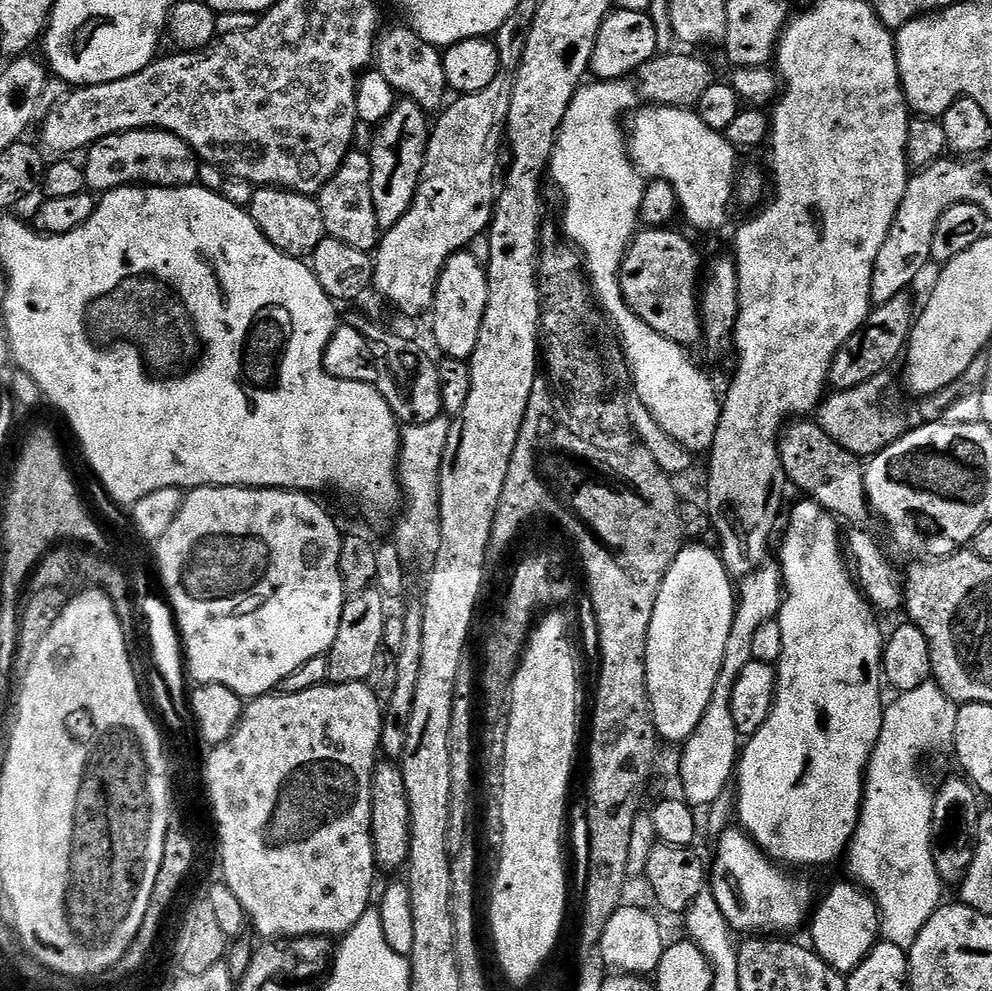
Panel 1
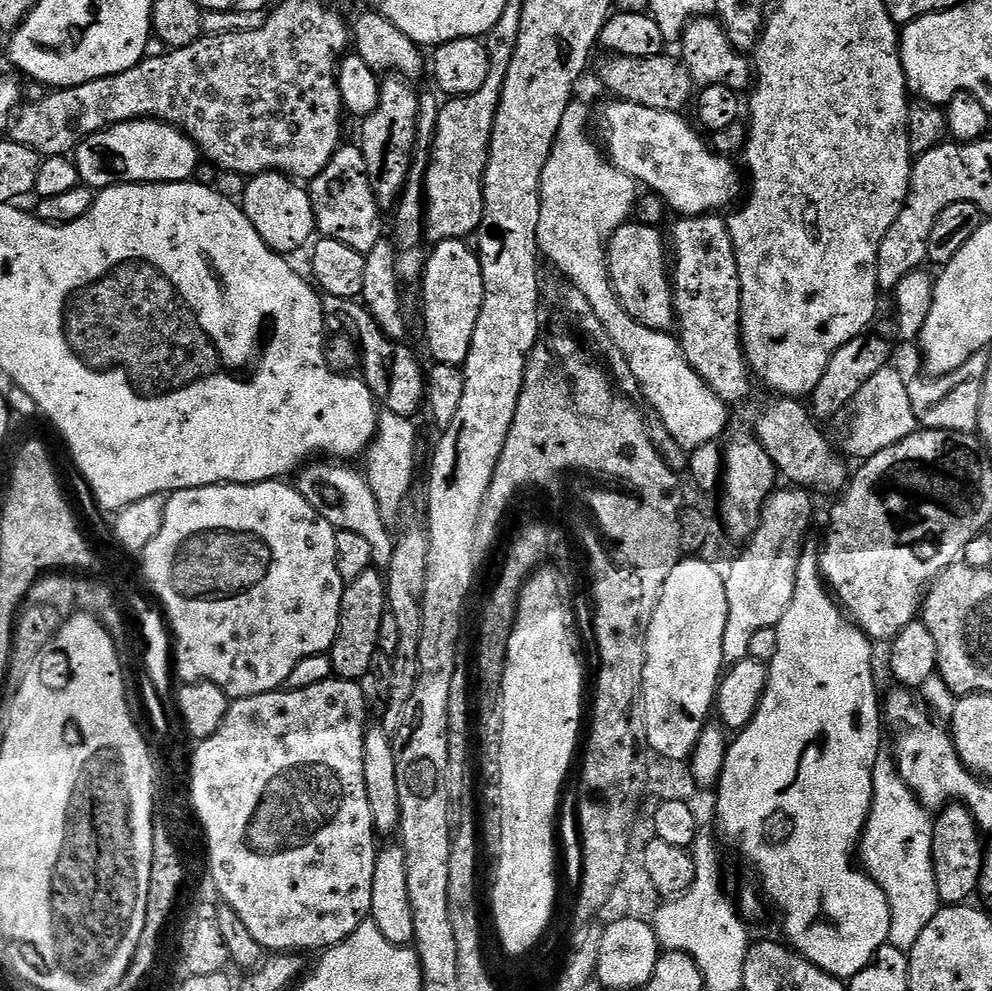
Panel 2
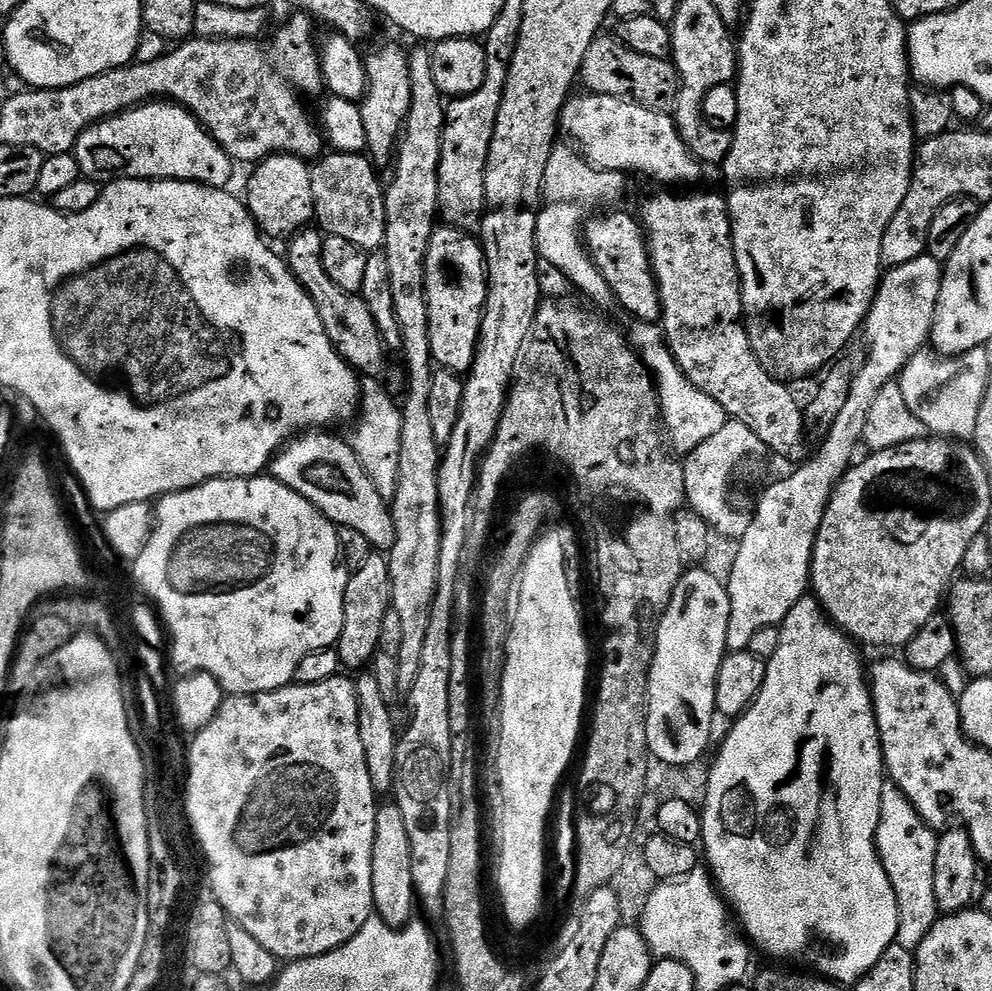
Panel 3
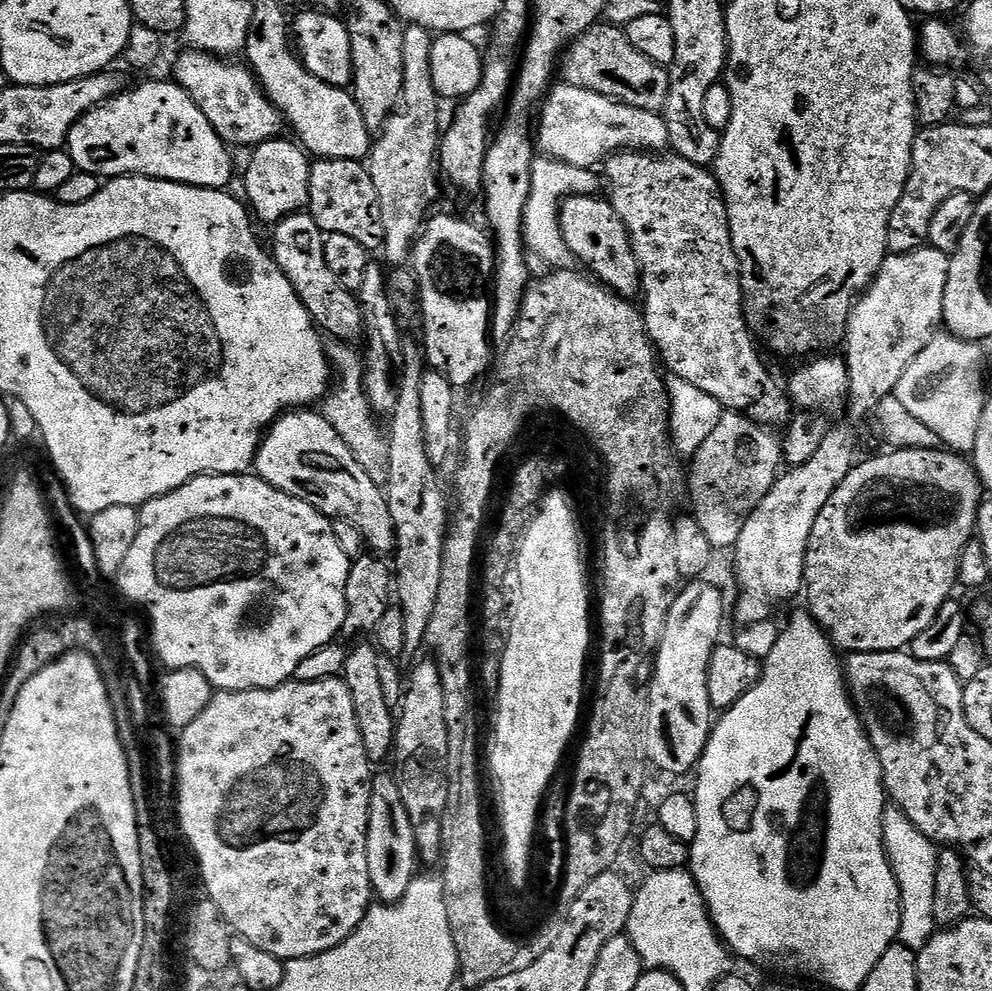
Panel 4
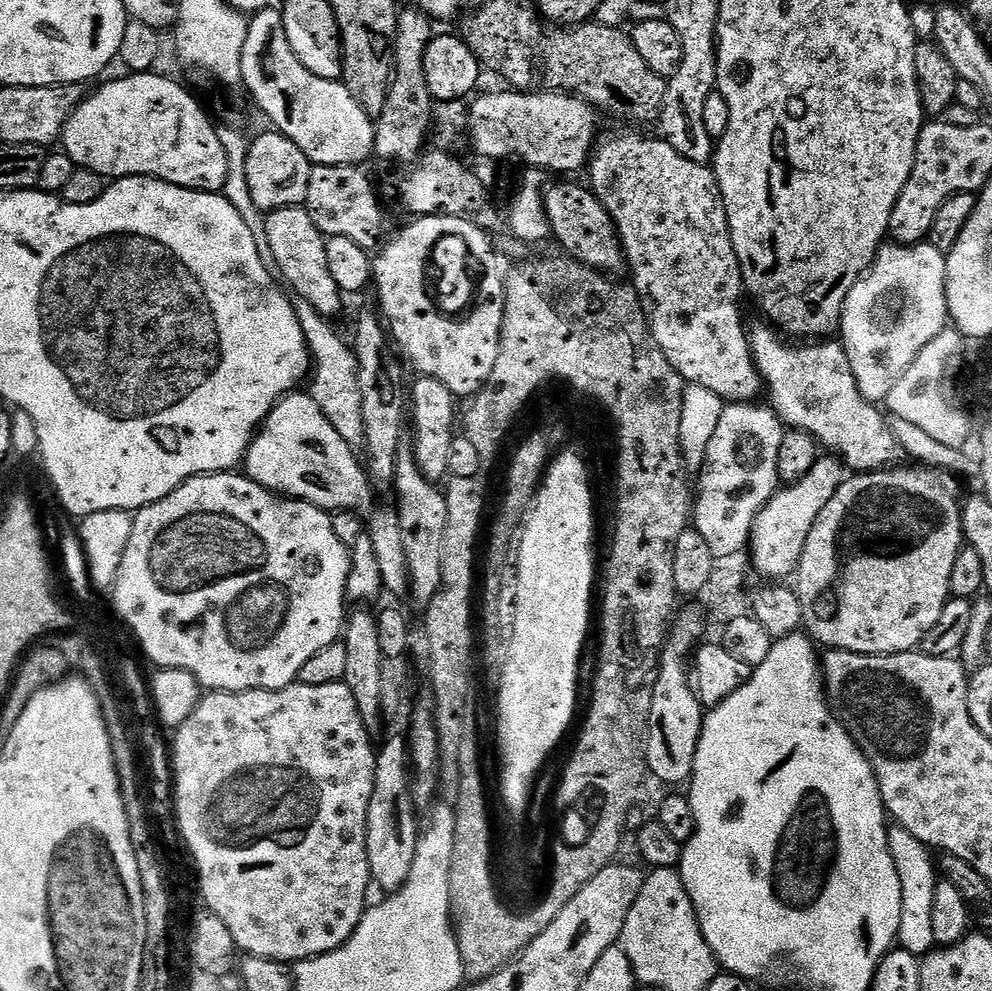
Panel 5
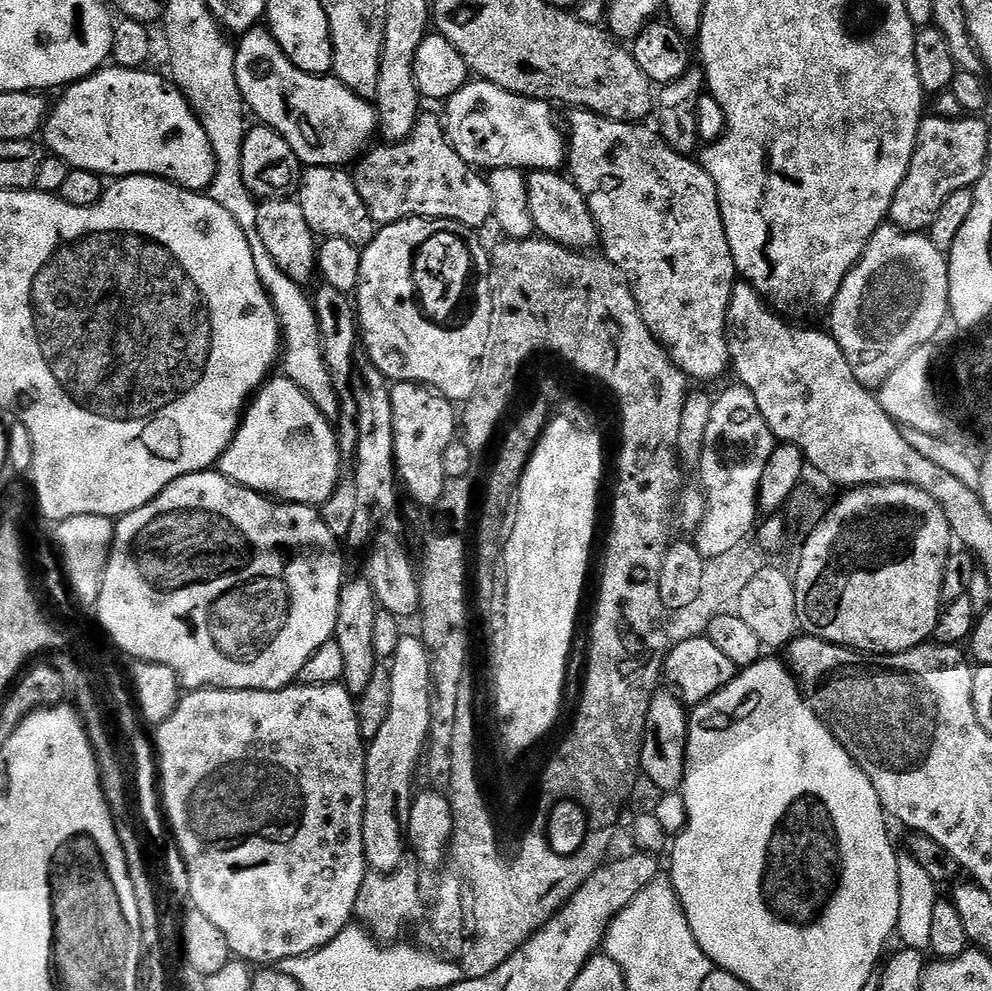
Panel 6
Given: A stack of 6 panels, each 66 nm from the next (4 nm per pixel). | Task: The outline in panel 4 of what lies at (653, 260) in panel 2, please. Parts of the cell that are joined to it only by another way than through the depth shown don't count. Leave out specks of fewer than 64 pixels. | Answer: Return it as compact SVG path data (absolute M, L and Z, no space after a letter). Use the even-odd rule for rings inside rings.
M599 195L568 197L560 205L560 229L573 257L592 268L591 275L605 288L625 298L635 297L635 292L637 295L641 291L640 267L632 252L632 240L622 218L618 218L607 199Z

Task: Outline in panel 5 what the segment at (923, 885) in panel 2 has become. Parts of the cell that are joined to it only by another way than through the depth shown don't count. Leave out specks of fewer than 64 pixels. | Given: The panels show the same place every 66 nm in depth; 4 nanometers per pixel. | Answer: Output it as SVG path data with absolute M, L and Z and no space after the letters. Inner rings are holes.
M899 826L889 827L888 845L890 854L894 858L894 866L898 870L898 882L902 882L902 922L898 944L910 954L923 958L933 951L936 944L934 926L930 923L930 910L934 906L938 864L927 844L918 842L914 834Z

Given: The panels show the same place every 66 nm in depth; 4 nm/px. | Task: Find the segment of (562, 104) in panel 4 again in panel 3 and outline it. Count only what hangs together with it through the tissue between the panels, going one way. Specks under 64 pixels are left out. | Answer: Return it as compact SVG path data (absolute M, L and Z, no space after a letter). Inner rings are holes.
M573 95L565 104L558 128L585 164L604 172L636 172L662 183L662 186L686 184L699 178L702 166L685 147L676 121L669 113L613 96L583 95Z

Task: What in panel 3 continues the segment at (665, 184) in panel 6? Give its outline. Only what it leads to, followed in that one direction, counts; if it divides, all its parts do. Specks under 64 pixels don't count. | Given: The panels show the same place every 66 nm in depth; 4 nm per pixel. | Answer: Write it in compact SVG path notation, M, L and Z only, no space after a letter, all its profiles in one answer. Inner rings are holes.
M660 191L662 192L658 193L657 196L650 197L641 206L638 220L646 229L648 256L652 259L652 272L656 275L656 291L660 293L662 329L664 331L664 341L668 343L668 349L674 354L682 374L686 374L686 378L690 382L694 382L694 386L698 386L698 390L710 394L710 398L714 398L714 402L718 402L718 406L722 406L724 413L733 421L740 421L744 426L748 426L762 440L769 453L774 454L774 452L777 452L780 456L789 456L790 459L796 460L795 462L803 461L805 459L804 444L806 445L806 433L804 430L804 409L801 401L796 401L795 394L788 389L791 387L785 381L771 376L762 366L762 362L758 362L758 358L750 346L748 331L744 329L744 303L740 293L740 271L736 265L736 255L734 254L732 220L728 217L727 199L723 195L719 196L716 192L696 192L693 196L675 196L672 193L675 191Z

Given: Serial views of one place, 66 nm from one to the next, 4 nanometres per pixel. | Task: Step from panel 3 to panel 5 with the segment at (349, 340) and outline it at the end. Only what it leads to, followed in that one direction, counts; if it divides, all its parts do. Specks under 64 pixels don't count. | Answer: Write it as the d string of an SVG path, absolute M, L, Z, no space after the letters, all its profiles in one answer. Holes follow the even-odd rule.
M301 206L269 212L265 215L264 225L266 238L269 239L271 261L286 280L285 285L296 292L297 299L314 306L320 316L336 318L345 297L338 282L334 282L334 277L330 275L330 265L326 263L326 237L318 230L318 226L314 226L308 210Z

